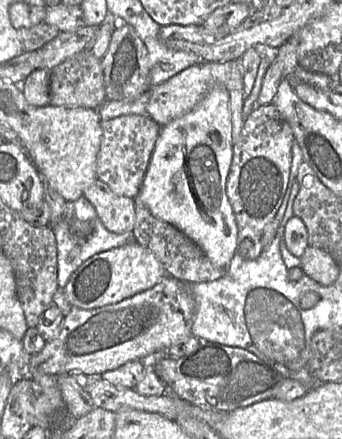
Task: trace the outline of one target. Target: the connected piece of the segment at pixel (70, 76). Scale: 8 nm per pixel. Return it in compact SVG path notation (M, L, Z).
M87 48L55 66L50 70L49 94L51 106L97 110L106 101L102 59L96 58Z

